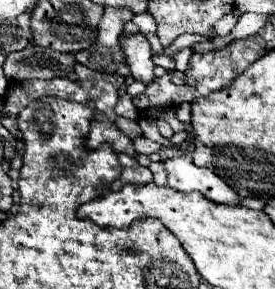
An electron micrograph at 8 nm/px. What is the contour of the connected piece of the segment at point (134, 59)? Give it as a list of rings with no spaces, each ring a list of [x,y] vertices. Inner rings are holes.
[[[137,33],[137,35],[121,37],[121,43],[123,43],[123,51],[125,51],[127,65],[131,69],[133,79],[149,85],[155,79],[155,75],[153,75],[155,65],[153,65],[149,41],[145,39],[143,33]]]

